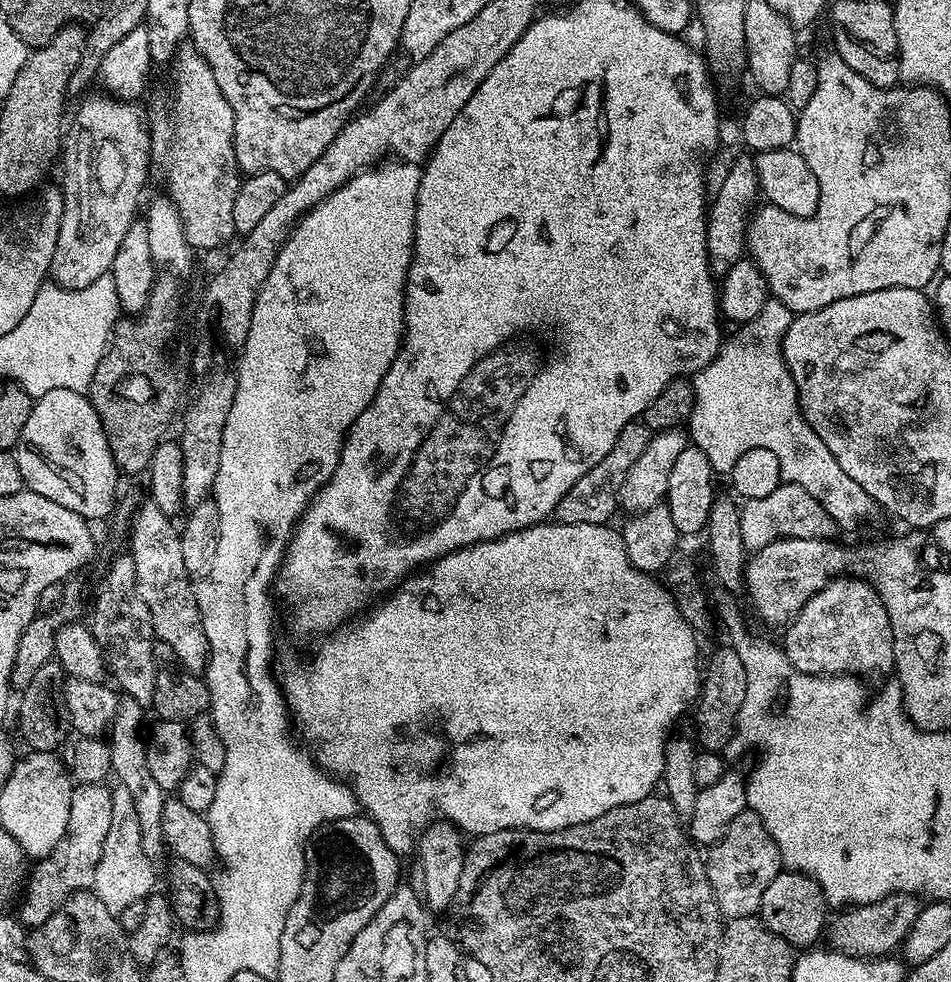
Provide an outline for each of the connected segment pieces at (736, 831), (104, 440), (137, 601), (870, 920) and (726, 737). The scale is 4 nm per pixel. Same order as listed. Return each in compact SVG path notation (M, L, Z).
M751 810L739 812L719 840L707 849L706 867L712 893L725 921L757 915L762 893L782 870L778 846L774 838L770 838L770 830L766 830L762 818Z
M66 389L50 390L50 394L36 398L30 410L30 418L26 418L26 426L22 426L14 455L18 470L22 470L27 491L42 494L42 498L50 498L50 502L58 502L58 506L66 506L66 510L74 510L74 514L89 522L113 515L118 499L118 469L108 445L108 436L87 395Z
M124 554L124 556L113 558L112 565L109 566L96 588L94 612L92 620L90 619L90 627L96 643L104 649L105 665L109 675L116 680L114 681L115 685L125 695L134 698L141 707L148 708L152 705L156 688L156 661L153 658L153 646L156 639L153 623L150 619L150 610L147 609L142 596L138 594L136 578L137 575L134 573L134 562L131 555Z
M893 892L892 895L882 898L873 904L858 904L849 907L836 921L833 919L826 928L826 940L835 951L844 952L847 956L858 956L861 958L884 958L901 947L904 935L914 926L914 918L918 918L922 904L911 892Z
M724 646L703 665L700 694L694 705L695 739L703 751L723 753L724 747L733 743L736 715L738 710L742 710L742 698L746 698L746 666L742 666L742 658L738 658L732 647Z

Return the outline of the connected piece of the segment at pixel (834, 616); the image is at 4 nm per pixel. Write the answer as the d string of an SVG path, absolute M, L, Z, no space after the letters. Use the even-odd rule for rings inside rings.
M840 576L818 590L783 629L782 647L798 671L811 676L855 676L893 671L892 627L886 606L866 580Z

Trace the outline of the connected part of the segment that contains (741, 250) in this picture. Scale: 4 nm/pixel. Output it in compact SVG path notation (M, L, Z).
M751 155L733 159L729 173L723 179L721 188L711 197L710 207L706 212L706 250L713 277L724 277L730 266L734 266L734 262L745 259L748 222L758 204L756 196L758 200L760 195L755 159Z

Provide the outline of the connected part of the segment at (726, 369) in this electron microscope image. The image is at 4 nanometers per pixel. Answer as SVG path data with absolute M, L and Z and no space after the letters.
M769 298L766 306L762 306L762 314L758 314L758 318L754 318L749 324L743 325L737 331L740 333L729 344L727 341L721 347L720 353L701 372L691 377L694 410L688 419L686 431L691 443L696 444L702 454L706 454L706 458L710 458L710 466L716 474L731 473L734 462L738 462L738 458L742 458L746 450L771 450L774 458L778 458L781 481L802 486L806 494L810 494L819 504L831 510L837 525L844 526L847 520L852 520L855 516L874 515L878 512L878 506L870 498L870 494L866 494L866 490L862 490L862 486L858 486L858 482L854 482L854 478L850 478L850 474L846 474L846 470L838 466L838 458L830 454L826 442L822 442L822 438L814 434L814 430L800 412L796 383L787 362L784 361L782 351L782 341L793 319L794 314L782 301Z

